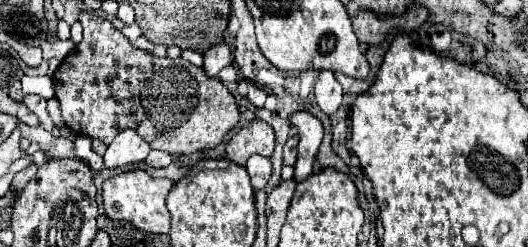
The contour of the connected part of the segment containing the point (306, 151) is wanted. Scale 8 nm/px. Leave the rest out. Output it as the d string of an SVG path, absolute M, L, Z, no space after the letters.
M296 112L290 118L292 126L298 128L300 144L298 144L298 160L294 164L294 182L302 182L312 174L312 162L316 158L318 146L322 142L322 124L308 112Z

